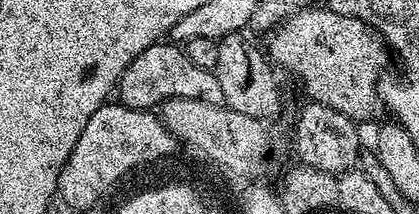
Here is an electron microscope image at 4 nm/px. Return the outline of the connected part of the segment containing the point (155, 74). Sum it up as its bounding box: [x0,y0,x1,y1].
[117,42,223,110]

